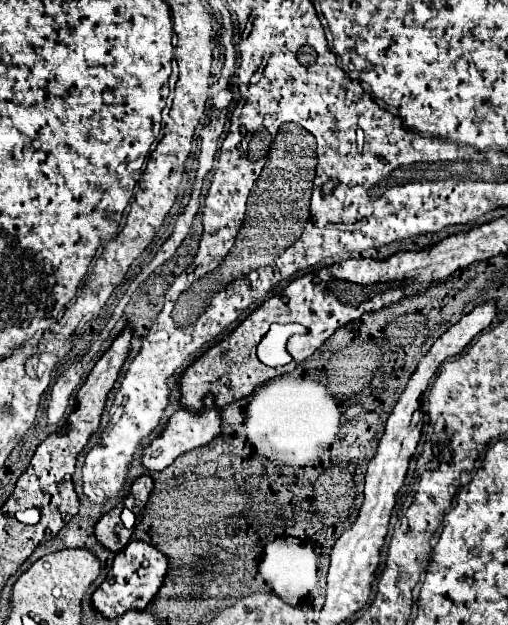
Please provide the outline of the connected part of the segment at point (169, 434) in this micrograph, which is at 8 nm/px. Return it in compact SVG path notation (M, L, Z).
M208 395L208 397L206 397L206 403L204 403L204 411L192 415L192 411L178 409L178 411L168 419L164 431L162 431L148 447L144 447L144 451L142 451L142 467L144 467L146 471L152 471L152 473L164 471L178 455L182 455L182 453L186 453L186 451L192 451L192 449L196 449L196 447L208 445L218 433L220 433L220 409L214 407L214 401L212 401L210 395Z

